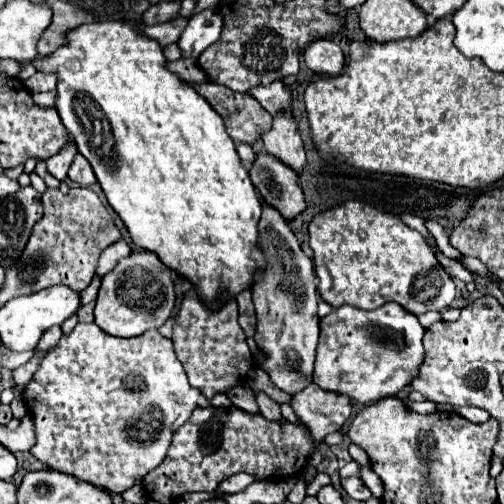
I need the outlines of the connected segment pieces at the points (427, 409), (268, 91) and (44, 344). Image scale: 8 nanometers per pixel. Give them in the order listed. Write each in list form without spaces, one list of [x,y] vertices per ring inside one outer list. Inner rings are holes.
[[[405,398],[405,400],[403,400],[403,404],[405,404],[409,410],[419,412],[419,414],[431,414],[431,412],[435,412],[435,410],[437,410],[437,404],[435,404],[435,402],[431,402],[431,400],[425,400],[425,402],[409,402],[409,400]]]
[[[275,80],[273,84],[267,84],[267,86],[257,86],[249,94],[255,96],[261,102],[261,106],[273,116],[289,112],[293,104],[291,90],[287,90],[287,86],[281,80]]]
[[[59,326],[49,328],[49,330],[41,336],[37,350],[49,350],[49,348],[53,348],[53,346],[59,342],[59,338],[61,338],[61,328],[59,328]]]

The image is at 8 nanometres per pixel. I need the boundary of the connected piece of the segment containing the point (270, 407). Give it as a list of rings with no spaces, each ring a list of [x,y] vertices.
[[[257,390],[257,392],[255,392],[255,400],[257,400],[257,406],[259,406],[261,416],[265,416],[267,420],[281,420],[279,404],[277,404],[275,400],[271,400],[265,392]]]

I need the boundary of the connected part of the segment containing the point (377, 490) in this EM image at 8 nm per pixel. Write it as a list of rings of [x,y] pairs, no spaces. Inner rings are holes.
[[[365,466],[365,468],[363,468],[363,472],[361,472],[361,480],[363,480],[363,482],[365,482],[365,486],[373,492],[373,496],[377,496],[377,498],[381,498],[381,496],[383,496],[381,478],[379,478],[377,474],[373,474],[373,470],[371,470],[369,466]]]

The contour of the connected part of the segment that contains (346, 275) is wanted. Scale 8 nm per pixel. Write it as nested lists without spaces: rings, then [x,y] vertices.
[[[349,200],[315,214],[309,224],[309,240],[319,276],[317,290],[335,308],[349,304],[361,310],[375,310],[387,302],[397,302],[419,316],[427,310],[447,308],[455,300],[453,278],[437,262],[425,238],[405,226],[395,214]]]

